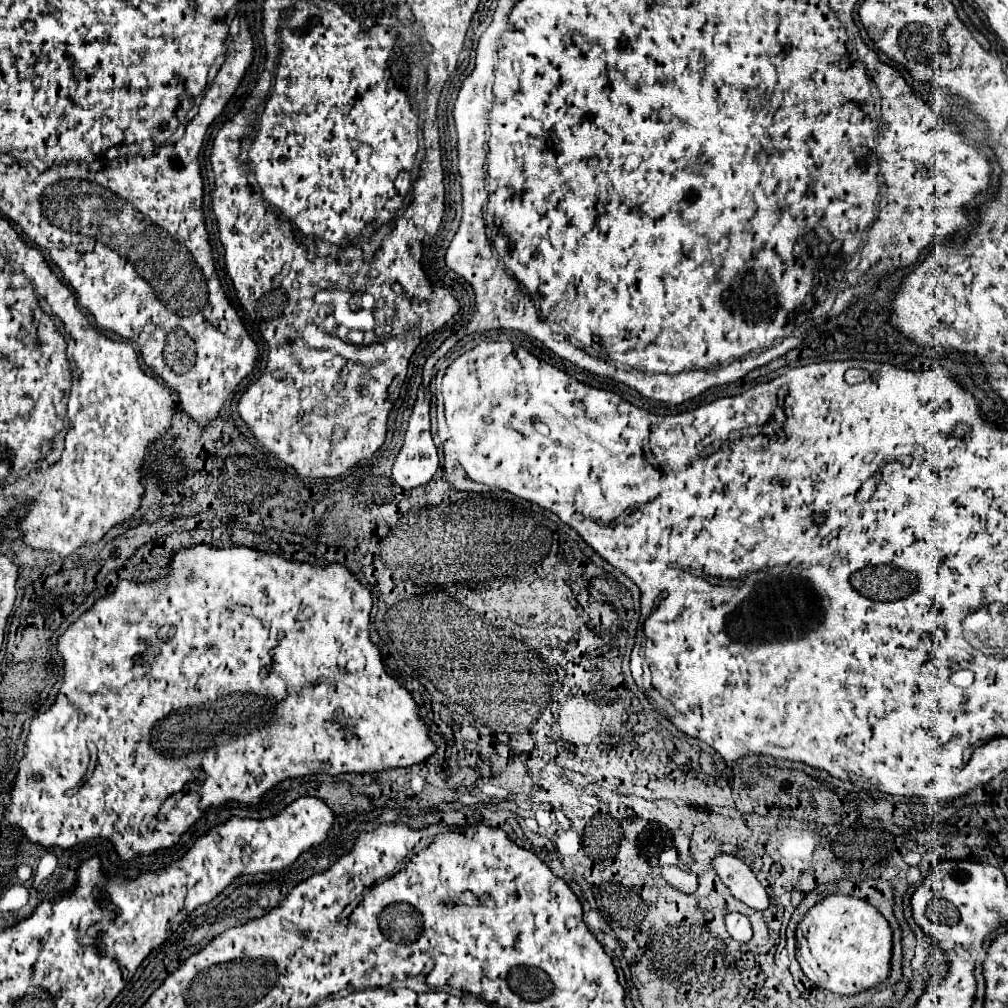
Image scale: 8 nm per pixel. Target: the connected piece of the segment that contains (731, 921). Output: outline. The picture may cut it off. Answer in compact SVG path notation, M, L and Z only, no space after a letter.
M728 913L726 915L726 929L728 929L730 937L740 941L740 943L748 943L752 937L750 921L740 913Z

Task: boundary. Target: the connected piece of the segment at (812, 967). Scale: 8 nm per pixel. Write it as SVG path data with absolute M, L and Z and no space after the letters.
M828 895L820 899L812 909L806 911L806 915L796 925L796 943L800 943L800 947L796 949L796 959L804 975L818 987L834 991L838 995L854 995L864 989L870 989L884 981L890 973L892 929L876 907L858 897Z

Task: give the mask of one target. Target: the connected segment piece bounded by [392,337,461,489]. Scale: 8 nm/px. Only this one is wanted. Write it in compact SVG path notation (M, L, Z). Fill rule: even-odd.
M449 337L444 343L426 360L422 372L422 385L418 389L418 399L414 403L412 415L408 419L408 429L406 429L406 437L404 437L404 445L400 449L400 453L394 459L394 467L392 467L392 477L394 481L402 487L402 489L414 489L420 487L424 483L428 483L436 469L438 469L438 453L436 453L436 445L432 441L430 435L430 391L428 391L428 383L430 377L433 376L433 369L437 361L444 357L448 351L454 347L461 339L456 337Z

